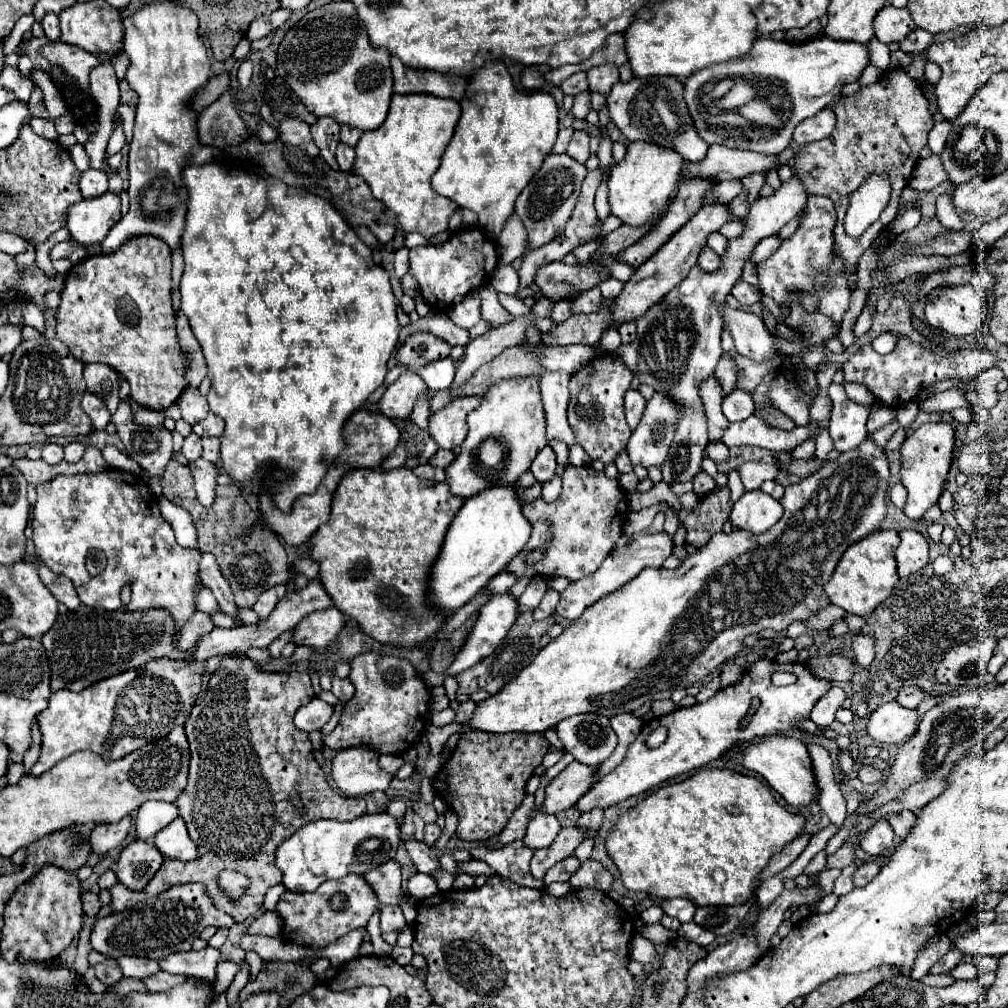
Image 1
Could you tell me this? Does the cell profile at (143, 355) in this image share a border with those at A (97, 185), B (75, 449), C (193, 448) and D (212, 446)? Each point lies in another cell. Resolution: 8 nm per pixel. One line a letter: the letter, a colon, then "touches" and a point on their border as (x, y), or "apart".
A: apart
B: apart
C: apart
D: apart

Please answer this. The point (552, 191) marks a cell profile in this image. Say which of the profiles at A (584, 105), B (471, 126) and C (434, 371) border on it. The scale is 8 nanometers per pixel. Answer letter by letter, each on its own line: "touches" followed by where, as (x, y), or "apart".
A: apart
B: touches (529, 180)
C: apart

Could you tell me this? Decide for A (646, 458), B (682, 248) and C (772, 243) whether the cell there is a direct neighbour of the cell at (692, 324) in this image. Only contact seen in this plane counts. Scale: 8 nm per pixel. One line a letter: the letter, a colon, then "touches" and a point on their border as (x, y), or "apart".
A: touches (673, 426)
B: touches (665, 294)
C: touches (758, 241)

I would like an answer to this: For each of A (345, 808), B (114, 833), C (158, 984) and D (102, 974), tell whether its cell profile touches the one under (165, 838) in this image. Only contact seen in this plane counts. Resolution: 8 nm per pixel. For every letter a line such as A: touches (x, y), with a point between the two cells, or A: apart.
A: touches (191, 839)
B: apart
C: apart
D: apart

